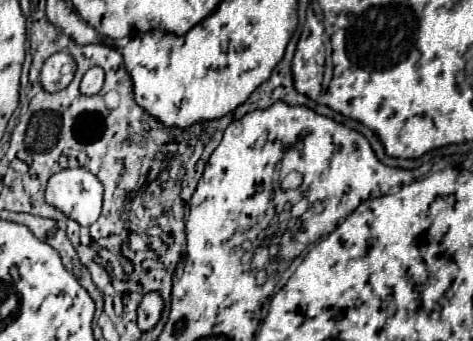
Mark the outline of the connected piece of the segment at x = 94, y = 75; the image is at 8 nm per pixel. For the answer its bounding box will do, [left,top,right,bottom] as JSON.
[81,68,105,96]

